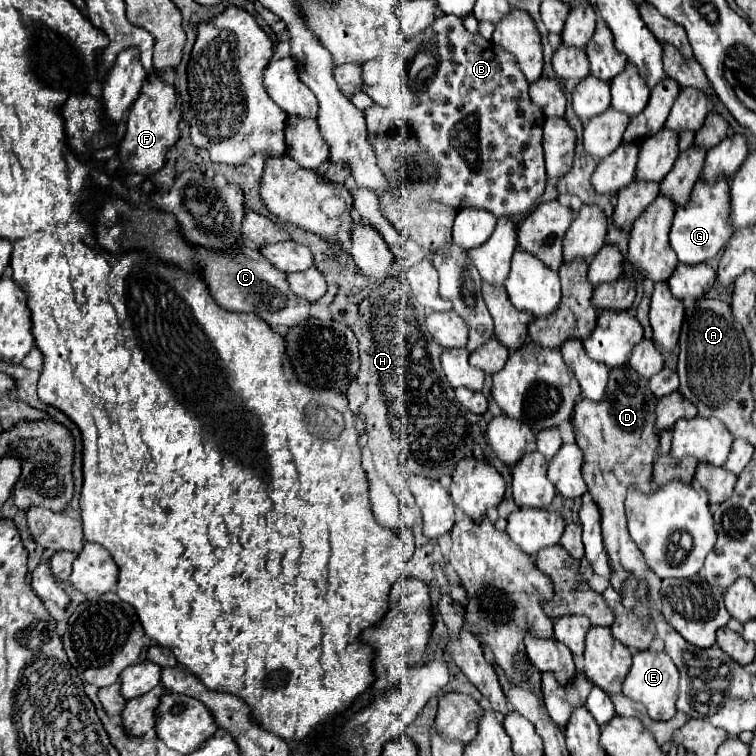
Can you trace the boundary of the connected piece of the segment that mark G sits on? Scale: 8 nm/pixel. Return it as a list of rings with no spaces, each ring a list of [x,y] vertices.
[[[698,179],[694,191],[690,193],[688,203],[676,207],[674,223],[670,229],[670,243],[680,263],[696,265],[710,261],[732,237],[732,227],[728,227],[728,211],[730,211],[728,187],[730,179],[716,179],[716,183],[704,183],[704,179]]]

